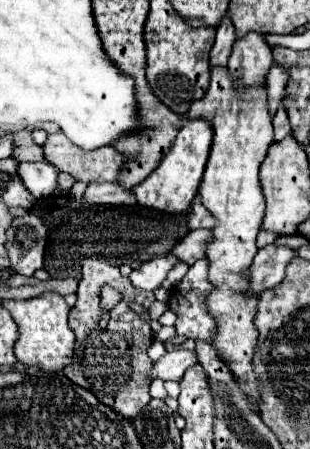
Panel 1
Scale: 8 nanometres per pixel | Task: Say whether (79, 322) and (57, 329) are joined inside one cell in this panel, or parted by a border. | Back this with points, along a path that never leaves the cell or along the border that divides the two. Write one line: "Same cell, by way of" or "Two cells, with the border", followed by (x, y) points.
Two cells, with the border (63, 372), (72, 363), (72, 356), (74, 356), (76, 343), (75, 333), (73, 333), (73, 330), (69, 327), (68, 324), (70, 308)

